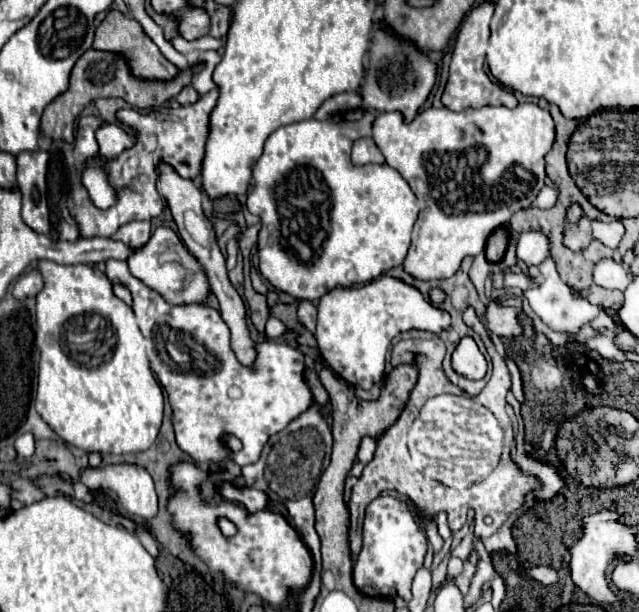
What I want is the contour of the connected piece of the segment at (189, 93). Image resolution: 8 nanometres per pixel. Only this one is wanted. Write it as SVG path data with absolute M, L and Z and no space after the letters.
M185 86L177 96L175 96L175 100L181 104L181 106L187 106L187 104L193 104L193 102L197 102L197 92L193 90L193 86Z

